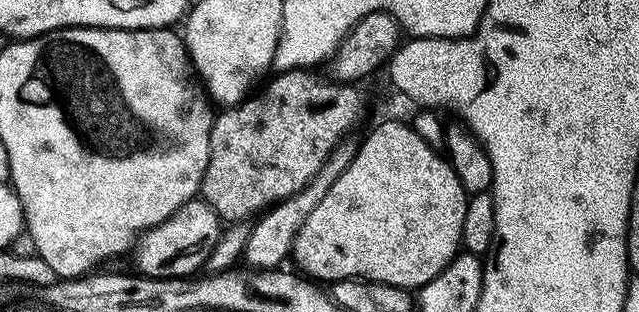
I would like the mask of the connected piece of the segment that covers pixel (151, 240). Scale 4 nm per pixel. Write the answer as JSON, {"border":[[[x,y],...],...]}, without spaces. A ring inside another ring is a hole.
{"border":[[[189,199],[160,225],[150,227],[138,236],[138,242],[132,248],[134,263],[138,266],[135,267],[137,274],[157,279],[185,279],[201,272],[223,230],[223,220],[218,218],[205,199]]]}

